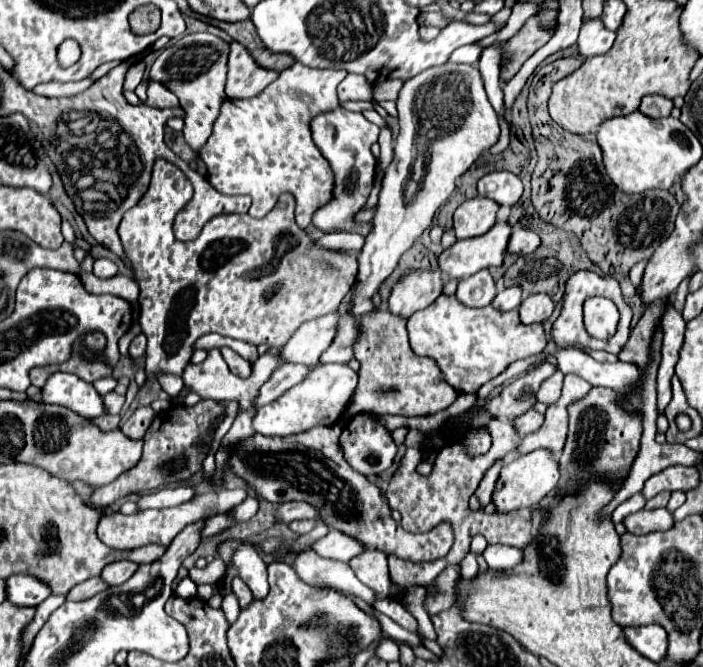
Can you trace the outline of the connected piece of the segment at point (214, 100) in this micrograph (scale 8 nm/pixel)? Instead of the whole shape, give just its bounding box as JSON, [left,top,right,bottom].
[150,33,228,175]

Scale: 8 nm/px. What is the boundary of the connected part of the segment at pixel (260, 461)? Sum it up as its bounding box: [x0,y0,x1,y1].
[228,425,454,563]

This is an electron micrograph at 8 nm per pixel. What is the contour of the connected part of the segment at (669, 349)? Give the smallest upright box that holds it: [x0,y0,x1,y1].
[658,303,687,413]

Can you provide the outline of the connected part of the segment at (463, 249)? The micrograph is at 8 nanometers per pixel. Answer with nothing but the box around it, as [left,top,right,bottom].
[440,223,512,279]

